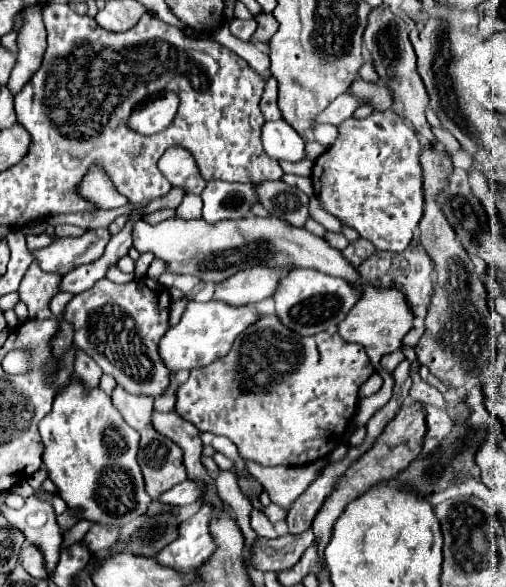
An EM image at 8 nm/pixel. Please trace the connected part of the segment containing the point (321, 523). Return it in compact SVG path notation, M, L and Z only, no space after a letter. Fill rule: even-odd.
M413 402L411 406L401 406L401 410L397 412L397 416L389 422L389 426L385 426L385 430L381 432L381 436L375 440L375 446L371 446L365 454L361 454L347 470L345 474L339 478L339 482L335 484L333 492L327 496L327 500L323 502L321 510L317 512L311 530L315 532L315 546L317 546L317 554L321 558L321 566L325 570L325 548L331 540L333 534L333 524L335 520L341 516L341 512L345 510L345 506L355 500L359 494L367 492L367 488L371 488L373 484L377 484L379 480L387 480L397 476L399 472L403 472L421 452L423 446L423 436L427 434L427 424L425 424L425 410L421 402Z

